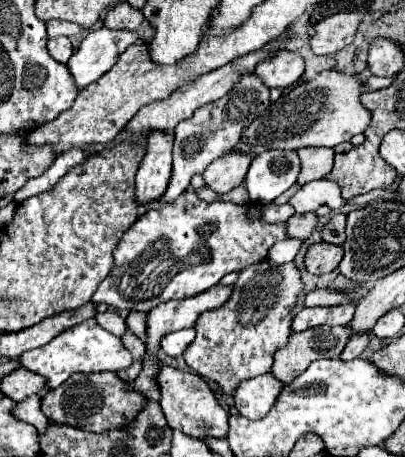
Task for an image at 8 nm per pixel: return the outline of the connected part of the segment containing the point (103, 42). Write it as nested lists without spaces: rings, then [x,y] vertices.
[[[107,26],[91,30],[67,62],[77,88],[81,90],[89,82],[95,82],[109,72],[109,68],[117,62],[117,54],[137,40],[139,34],[133,34],[133,30],[109,30]]]

